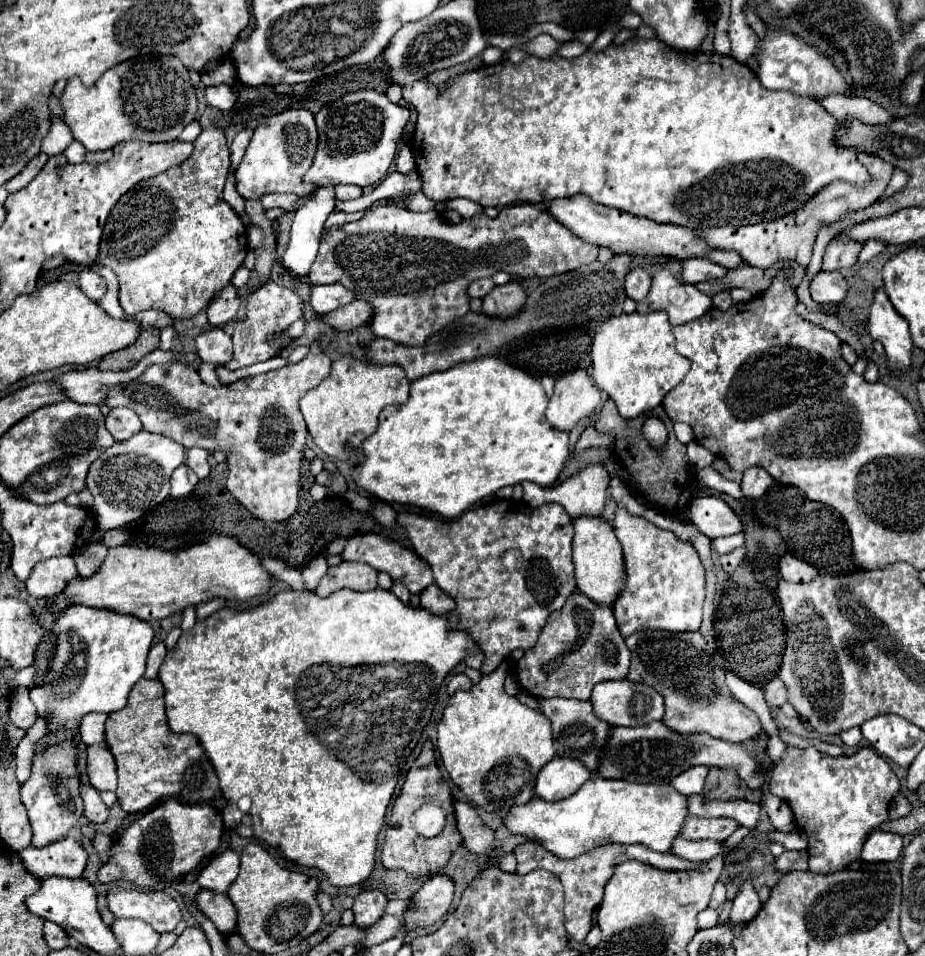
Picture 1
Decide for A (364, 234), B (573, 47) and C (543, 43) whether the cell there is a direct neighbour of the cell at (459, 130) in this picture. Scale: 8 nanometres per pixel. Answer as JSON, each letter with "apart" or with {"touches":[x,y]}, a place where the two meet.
{"A":{"touches":[521,202]},"B":{"touches":[571,57]},"C":{"touches":[542,57]}}

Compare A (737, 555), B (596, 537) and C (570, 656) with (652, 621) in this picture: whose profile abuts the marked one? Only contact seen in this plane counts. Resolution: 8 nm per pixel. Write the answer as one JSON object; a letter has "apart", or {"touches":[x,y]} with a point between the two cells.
{"A":"apart","B":{"touches":[623,565]},"C":{"touches":[616,624]}}

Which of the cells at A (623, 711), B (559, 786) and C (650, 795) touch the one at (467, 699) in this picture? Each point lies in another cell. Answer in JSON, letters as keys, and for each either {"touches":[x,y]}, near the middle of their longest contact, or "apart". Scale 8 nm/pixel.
{"A":"apart","B":{"touches":[538,774]},"C":{"touches":[521,804]}}

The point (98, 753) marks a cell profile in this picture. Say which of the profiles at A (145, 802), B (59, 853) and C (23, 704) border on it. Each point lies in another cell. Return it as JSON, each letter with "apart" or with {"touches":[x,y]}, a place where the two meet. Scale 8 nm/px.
{"A":{"touches":[115,764]},"B":"apart","C":"apart"}

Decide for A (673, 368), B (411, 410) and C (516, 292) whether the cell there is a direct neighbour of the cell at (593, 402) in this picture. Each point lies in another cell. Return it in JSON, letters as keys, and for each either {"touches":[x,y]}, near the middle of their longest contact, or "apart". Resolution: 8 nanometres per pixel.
{"A":{"touches":[593,381]},"B":{"touches":[550,423]},"C":"apart"}

